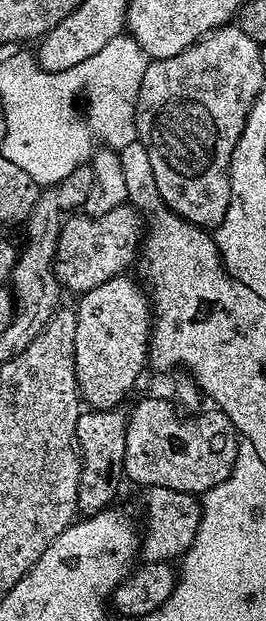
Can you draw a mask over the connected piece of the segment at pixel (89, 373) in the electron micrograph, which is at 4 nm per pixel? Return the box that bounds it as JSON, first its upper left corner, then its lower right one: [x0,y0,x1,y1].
[74,275,154,409]

